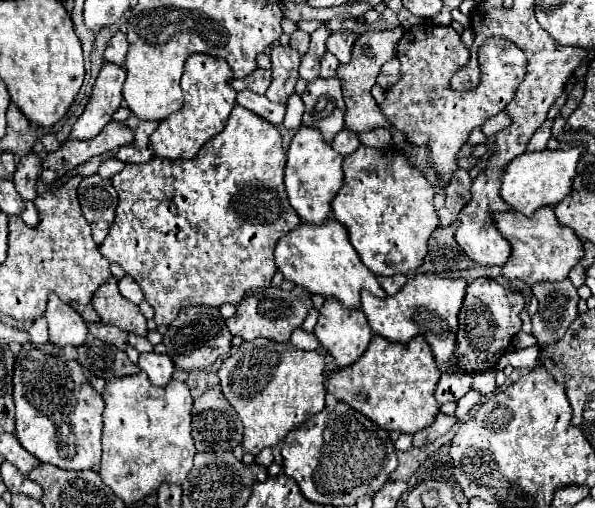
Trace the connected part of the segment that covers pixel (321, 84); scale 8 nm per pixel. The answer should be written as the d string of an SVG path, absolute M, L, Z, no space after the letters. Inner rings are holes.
M317 78L309 82L301 100L305 104L303 126L317 128L325 142L331 142L333 136L345 128L345 102L341 94L341 82L337 78Z

